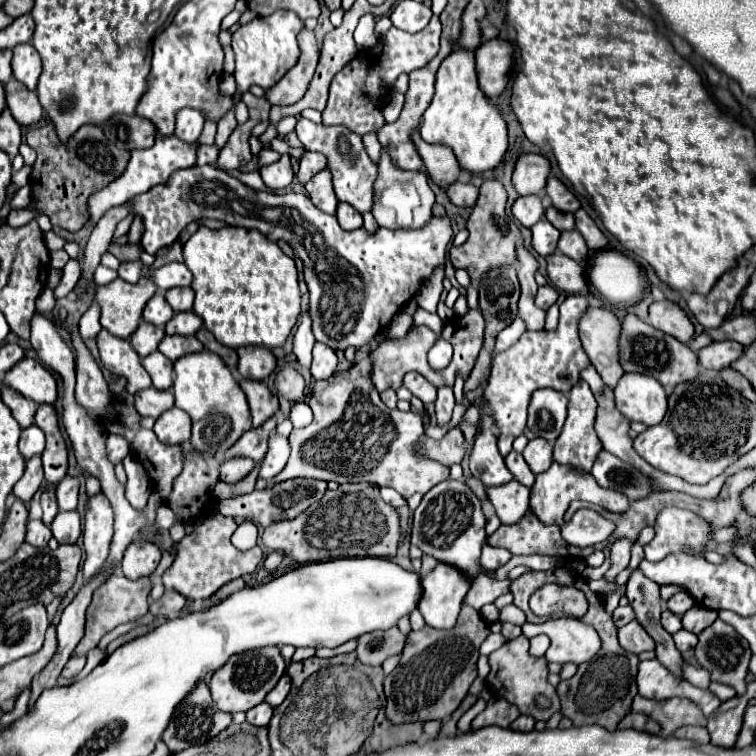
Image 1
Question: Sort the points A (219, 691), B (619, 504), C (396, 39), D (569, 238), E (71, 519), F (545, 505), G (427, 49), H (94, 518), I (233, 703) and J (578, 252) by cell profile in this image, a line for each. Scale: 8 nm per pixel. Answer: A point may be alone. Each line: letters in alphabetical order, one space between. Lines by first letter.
A I
B F
C G
D J
E
H

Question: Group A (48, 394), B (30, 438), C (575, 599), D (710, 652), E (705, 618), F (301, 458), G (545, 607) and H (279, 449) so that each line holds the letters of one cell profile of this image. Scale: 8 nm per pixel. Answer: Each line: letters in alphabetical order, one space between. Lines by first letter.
A
B
C G
D
E
F
H

